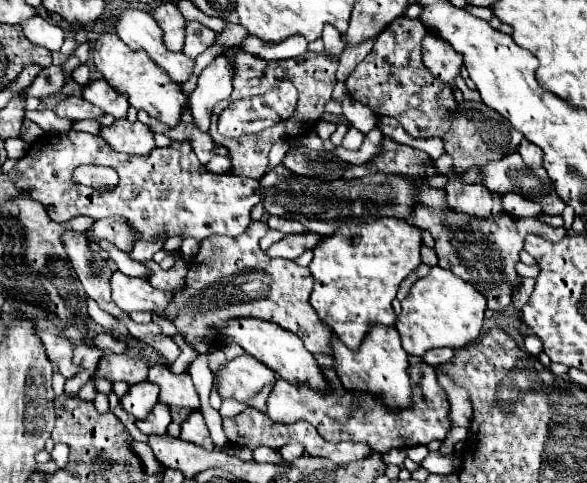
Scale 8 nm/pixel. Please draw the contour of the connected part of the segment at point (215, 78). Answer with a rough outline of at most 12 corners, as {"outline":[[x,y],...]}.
{"outline":[[218,55],[190,93],[194,123],[208,131],[218,101],[230,99],[234,65]]}

